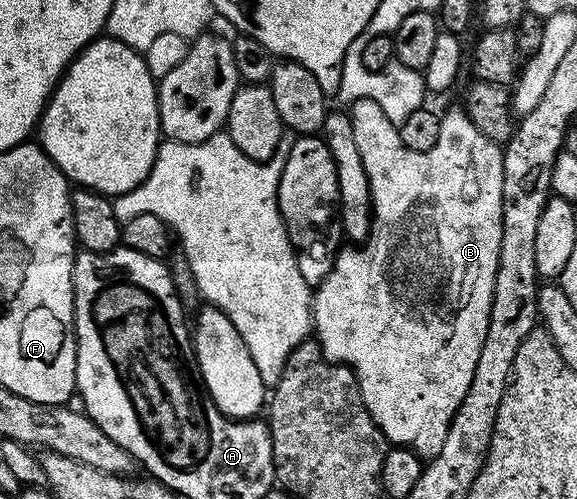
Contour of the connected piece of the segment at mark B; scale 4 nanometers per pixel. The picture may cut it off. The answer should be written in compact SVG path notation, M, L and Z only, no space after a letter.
M376 99L352 100L347 114L355 129L355 146L359 149L359 157L363 157L363 169L367 169L367 181L371 185L371 201L373 202L373 218L369 224L369 237L360 245L342 246L337 252L331 273L319 284L311 295L313 305L313 326L317 344L321 347L323 357L331 363L342 363L350 367L359 381L359 393L363 397L363 405L367 405L367 413L375 421L375 425L385 434L390 444L408 447L410 451L428 461L443 449L443 441L447 441L447 429L463 401L467 397L467 389L475 377L475 365L479 365L479 353L483 350L483 337L487 337L487 325L491 313L491 301L495 289L495 273L499 265L499 241L503 241L503 157L502 148L492 143L475 127L464 109L444 112L441 115L439 141L426 151L412 151L403 145L397 132L398 124L392 123L379 109Z

